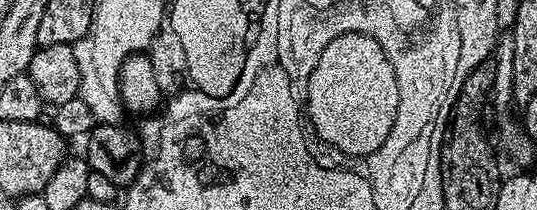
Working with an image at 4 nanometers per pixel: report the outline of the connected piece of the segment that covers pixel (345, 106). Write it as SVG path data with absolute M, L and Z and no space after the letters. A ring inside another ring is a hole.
M346 36L336 40L322 56L314 78L310 86L310 96L312 96L312 114L314 120L320 128L320 133L324 134L324 140L334 142L338 149L347 155L366 156L373 151L374 146L380 148L384 134L390 128L390 122L394 118L396 110L396 84L392 78L392 72L380 54L378 46L370 42L368 38L362 36Z

